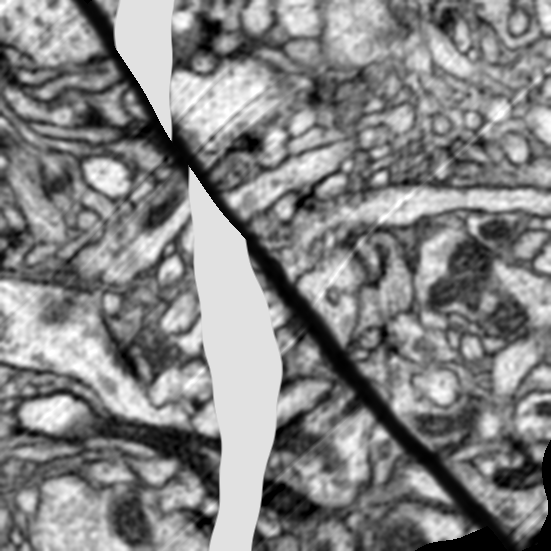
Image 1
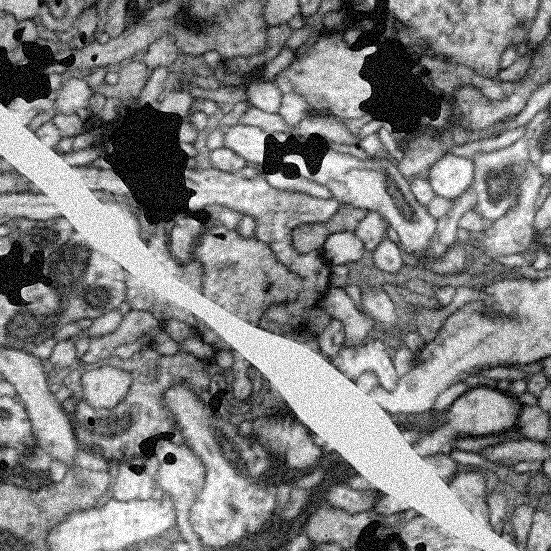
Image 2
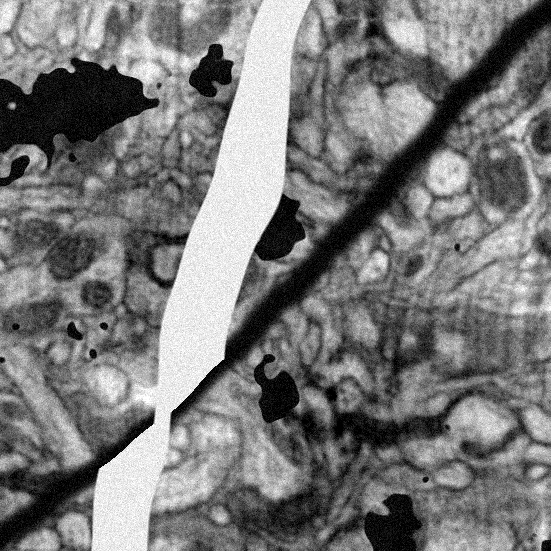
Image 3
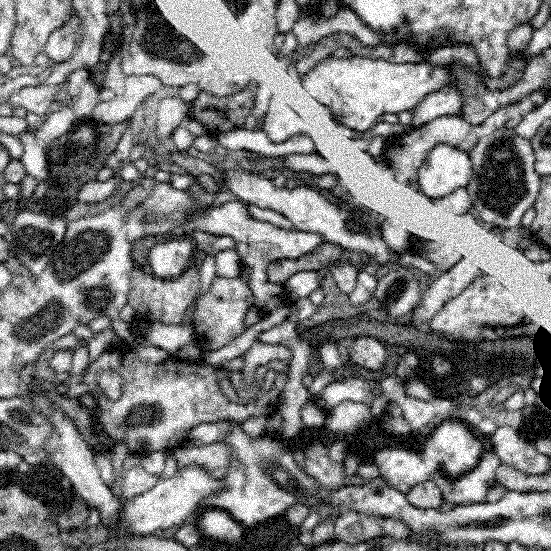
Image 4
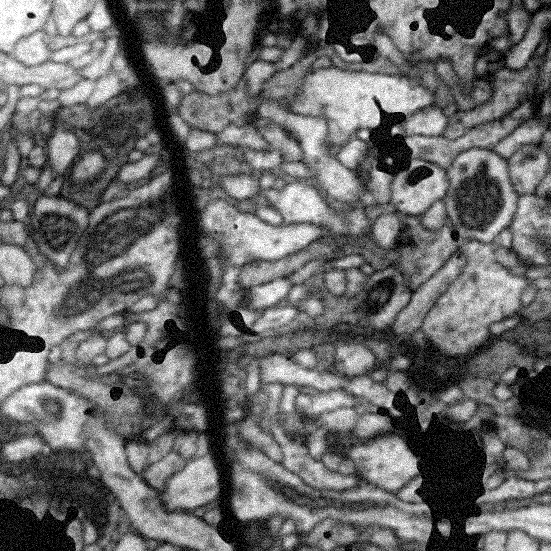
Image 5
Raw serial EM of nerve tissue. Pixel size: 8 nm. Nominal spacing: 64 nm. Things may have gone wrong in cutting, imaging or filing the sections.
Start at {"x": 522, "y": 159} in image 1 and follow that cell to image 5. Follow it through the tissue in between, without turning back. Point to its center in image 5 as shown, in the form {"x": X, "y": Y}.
{"x": 38, "y": 157}

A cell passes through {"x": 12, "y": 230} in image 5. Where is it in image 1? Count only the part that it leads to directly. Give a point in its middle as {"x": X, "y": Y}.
{"x": 524, "y": 248}

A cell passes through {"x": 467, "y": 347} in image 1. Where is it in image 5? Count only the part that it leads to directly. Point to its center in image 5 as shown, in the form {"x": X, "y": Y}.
{"x": 92, "y": 347}

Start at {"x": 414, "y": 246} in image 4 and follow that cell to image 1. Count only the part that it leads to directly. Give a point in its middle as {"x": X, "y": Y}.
{"x": 87, "y": 218}

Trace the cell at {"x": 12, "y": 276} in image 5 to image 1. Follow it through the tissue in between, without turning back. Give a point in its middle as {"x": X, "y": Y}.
{"x": 548, "y": 261}

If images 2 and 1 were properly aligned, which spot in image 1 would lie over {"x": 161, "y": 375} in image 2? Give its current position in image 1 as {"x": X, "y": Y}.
{"x": 384, "y": 379}

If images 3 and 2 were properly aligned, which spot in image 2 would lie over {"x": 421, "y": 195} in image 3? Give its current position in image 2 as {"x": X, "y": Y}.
{"x": 422, "y": 192}

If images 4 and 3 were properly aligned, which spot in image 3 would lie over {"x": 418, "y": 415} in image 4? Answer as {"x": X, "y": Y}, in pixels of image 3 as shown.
{"x": 429, "y": 395}

